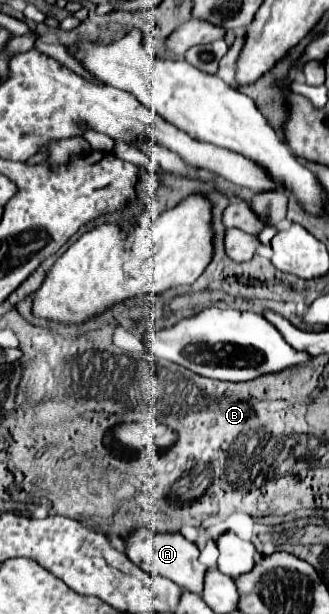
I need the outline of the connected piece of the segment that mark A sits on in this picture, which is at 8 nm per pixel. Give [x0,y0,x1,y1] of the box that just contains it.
[125,528,207,594]

